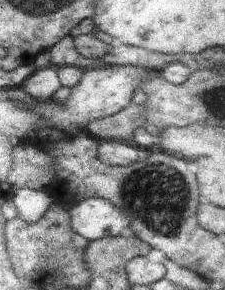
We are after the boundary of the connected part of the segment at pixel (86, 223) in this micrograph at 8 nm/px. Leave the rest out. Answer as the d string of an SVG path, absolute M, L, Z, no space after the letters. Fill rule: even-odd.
M101 197L75 200L69 208L69 215L74 233L81 235L87 242L133 235L129 219L123 215L123 211Z

